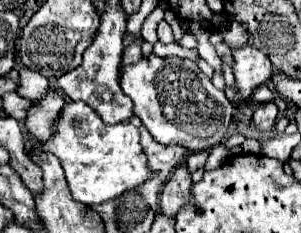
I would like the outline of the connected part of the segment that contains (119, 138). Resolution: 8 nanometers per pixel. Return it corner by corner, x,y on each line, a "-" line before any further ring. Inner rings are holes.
66,100
58,120
54,122
54,136
44,142
34,142
32,152
52,152
66,174
68,188
74,200
94,206
114,200
120,194
140,186
148,176
146,156
140,150
140,132
132,124
106,126
102,118
84,102

